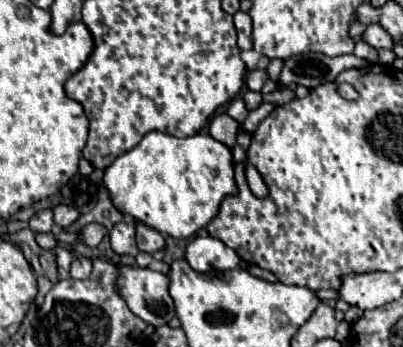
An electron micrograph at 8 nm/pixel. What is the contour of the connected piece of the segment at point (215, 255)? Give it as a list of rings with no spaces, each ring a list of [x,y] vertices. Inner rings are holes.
[[[194,237],[186,247],[186,261],[194,271],[226,271],[240,265],[240,257],[230,247],[224,247],[220,239]]]

